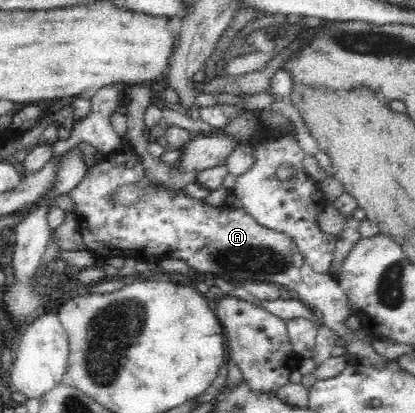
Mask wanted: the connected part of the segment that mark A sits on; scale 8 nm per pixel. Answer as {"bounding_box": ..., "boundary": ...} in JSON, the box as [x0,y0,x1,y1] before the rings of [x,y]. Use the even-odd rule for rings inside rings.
{"bounding_box":[69,146,389,368],"boundary":[[[122,146],[104,154],[87,170],[69,196],[75,204],[73,212],[78,216],[79,232],[86,250],[96,259],[122,256],[154,263],[170,257],[184,261],[194,271],[206,276],[226,274],[240,280],[286,286],[305,305],[321,310],[324,325],[344,339],[346,356],[351,362],[380,368],[387,366],[389,359],[374,350],[375,339],[364,328],[350,330],[346,325],[355,312],[342,287],[328,273],[314,274],[294,239],[286,233],[260,226],[242,208],[226,204],[210,206],[187,195],[184,188],[164,188],[147,182],[144,166],[133,147]],[[128,183],[142,185],[144,198],[132,206],[122,206],[115,202],[115,190]]]}

